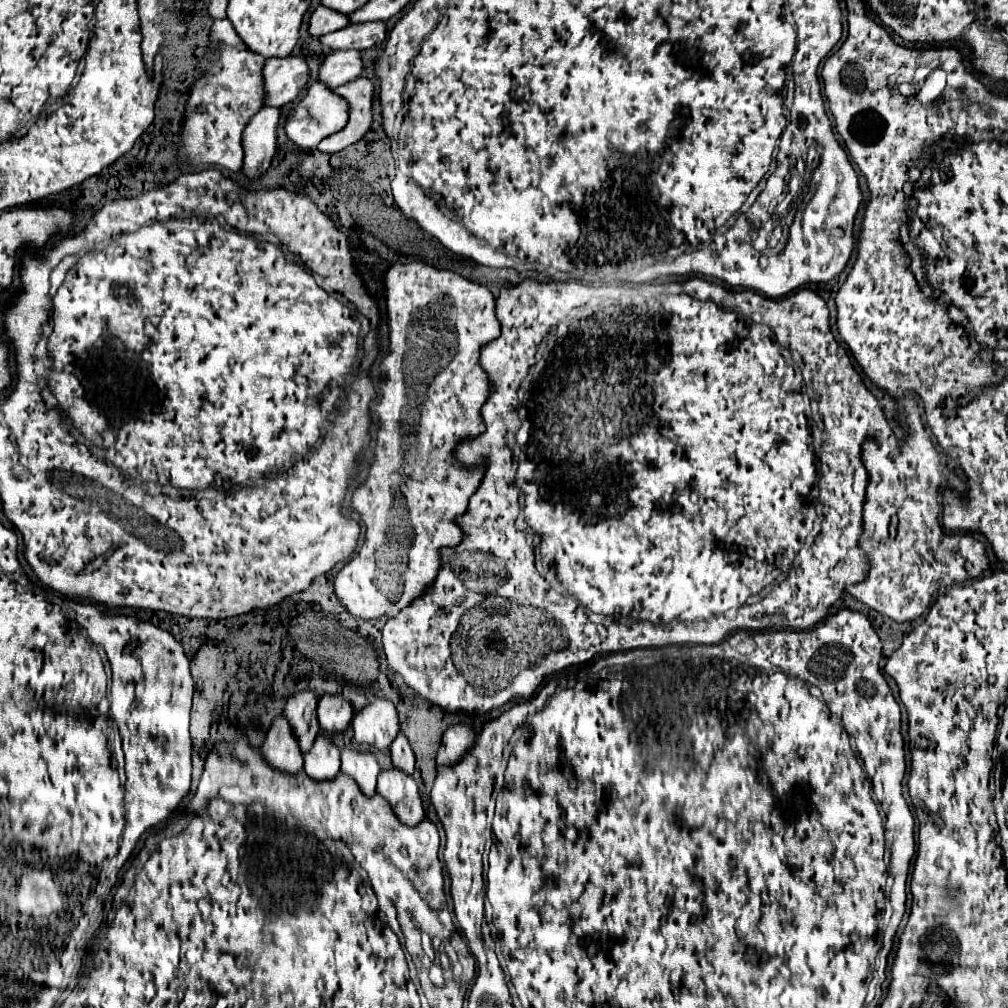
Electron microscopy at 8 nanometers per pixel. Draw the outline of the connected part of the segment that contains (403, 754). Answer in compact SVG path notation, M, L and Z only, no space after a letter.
M399 733L399 737L393 741L391 745L391 761L397 769L405 771L407 775L413 773L413 767L415 767L415 757L413 757L413 751L411 751L411 745L407 741L407 737L403 733Z

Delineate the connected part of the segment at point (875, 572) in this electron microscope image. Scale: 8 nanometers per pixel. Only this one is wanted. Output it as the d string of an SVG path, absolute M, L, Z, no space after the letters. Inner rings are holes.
M907 397L905 407L907 435L901 441L902 466L894 466L891 457L880 451L874 438L862 445L861 461L867 469L869 485L863 505L863 535L859 549L869 563L869 573L865 581L845 587L845 593L897 623L921 617L931 607L941 585L977 579L989 569L987 549L981 541L969 533L951 535L943 531L939 521L943 492L945 489L964 491L966 486L947 469L947 461L931 443L913 397Z

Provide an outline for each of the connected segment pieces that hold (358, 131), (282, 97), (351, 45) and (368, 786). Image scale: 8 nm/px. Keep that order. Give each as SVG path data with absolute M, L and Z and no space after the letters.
M357 79L349 81L337 89L333 89L335 95L343 97L349 105L349 121L347 125L325 137L315 149L321 153L337 153L343 151L345 147L357 143L365 131L371 127L373 115L371 115L371 101L373 101L373 83L369 79Z
M283 57L265 61L263 85L265 103L263 107L281 107L295 101L309 81L309 69L303 57Z
M365 23L365 25L347 25L339 31L327 33L321 39L323 47L329 47L333 51L337 49L357 49L365 51L371 47L379 47L385 41L385 23Z
M343 749L341 751L341 773L353 777L359 785L359 789L367 795L375 795L375 785L377 785L377 775L379 775L379 763L373 753L359 753L353 749Z

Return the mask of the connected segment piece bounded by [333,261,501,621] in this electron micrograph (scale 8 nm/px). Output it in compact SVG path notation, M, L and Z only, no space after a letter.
M419 261L395 263L383 275L383 289L385 289L387 321L389 321L389 353L379 363L379 369L381 369L381 373L385 377L385 383L379 387L381 399L379 399L379 403L375 407L377 421L379 421L379 431L377 431L377 439L375 439L375 459L371 461L371 469L369 469L367 481L363 485L359 485L355 489L353 497L351 497L351 511L365 525L365 541L363 541L361 549L355 553L355 557L333 579L335 597L339 599L339 603L347 609L347 613L351 617L361 619L361 621L375 621L375 619L381 619L381 617L385 617L385 619L395 617L403 607L407 607L415 599L423 597L431 589L431 585L435 583L435 577L437 577L437 573L439 573L439 569L443 565L441 549L443 547L457 547L463 541L463 531L455 523L455 517L459 517L459 515L463 515L467 511L469 499L477 491L477 487L479 487L479 483L481 483L481 479L485 475L485 465L467 467L467 465L459 463L453 457L453 449L461 441L479 437L485 431L483 417L481 417L481 407L489 399L489 395L493 391L493 385L489 383L487 373L479 365L479 355L481 355L481 347L483 345L487 345L489 341L497 339L497 335L501 335L501 325L497 321L497 315L495 315L495 297L491 295L491 291L487 287L471 283L471 281L451 273L451 271L439 271L439 269L429 267L425 263L419 263Z

